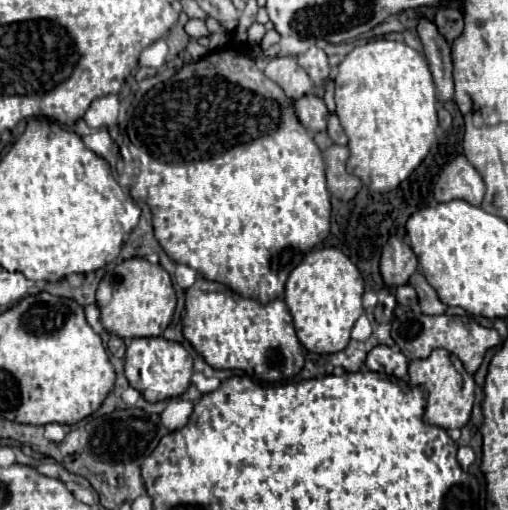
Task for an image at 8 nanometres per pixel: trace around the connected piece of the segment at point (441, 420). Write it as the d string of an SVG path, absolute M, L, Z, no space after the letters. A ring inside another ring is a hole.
M435 349L427 359L415 359L409 363L409 385L421 385L427 389L427 405L423 419L443 429L463 427L471 417L475 399L475 381L463 369L463 363L447 349Z

